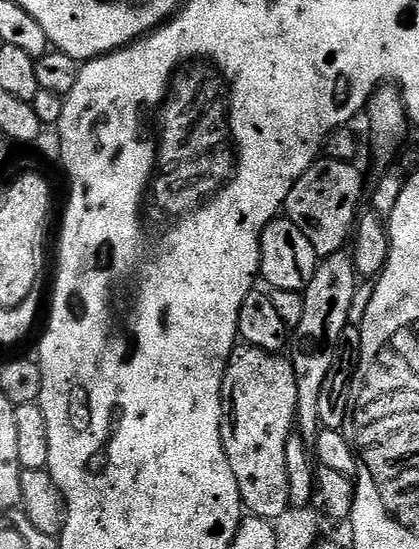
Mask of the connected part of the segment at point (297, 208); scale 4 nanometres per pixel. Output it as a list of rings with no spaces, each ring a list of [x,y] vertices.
[[[328,156],[318,157],[312,166],[302,171],[287,196],[283,207],[284,217],[289,218],[295,228],[307,236],[307,240],[311,240],[311,248],[315,248],[318,256],[344,251],[350,241],[362,209],[361,174],[355,167],[352,161],[340,162]]]

